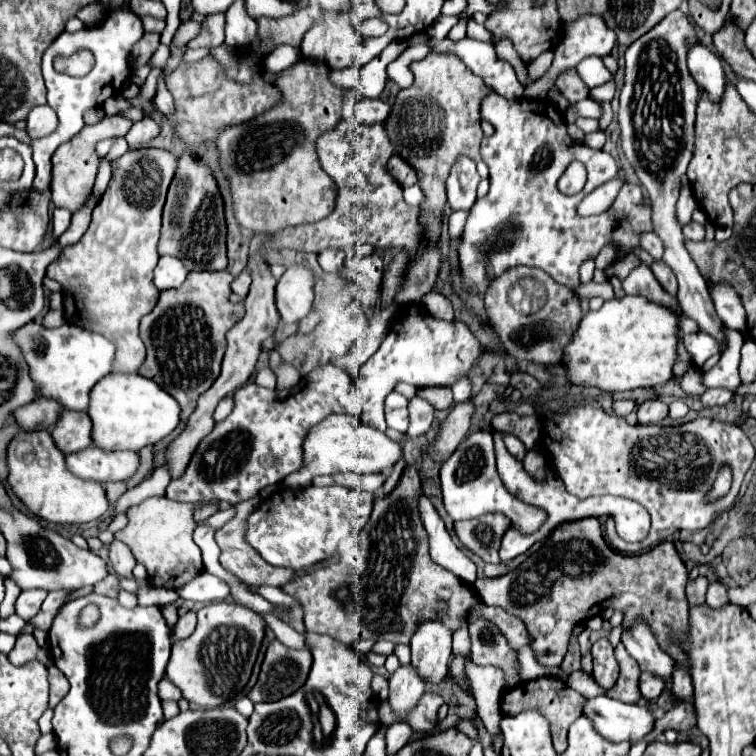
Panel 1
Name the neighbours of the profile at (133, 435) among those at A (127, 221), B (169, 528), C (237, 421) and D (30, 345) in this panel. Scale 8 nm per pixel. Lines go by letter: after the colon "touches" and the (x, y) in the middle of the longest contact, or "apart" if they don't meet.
A: touches (125, 372)
B: apart
C: apart
D: touches (94, 385)

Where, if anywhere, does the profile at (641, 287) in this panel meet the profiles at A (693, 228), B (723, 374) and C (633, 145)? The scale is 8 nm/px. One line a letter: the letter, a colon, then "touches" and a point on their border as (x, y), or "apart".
A: apart
B: apart
C: touches (678, 304)

